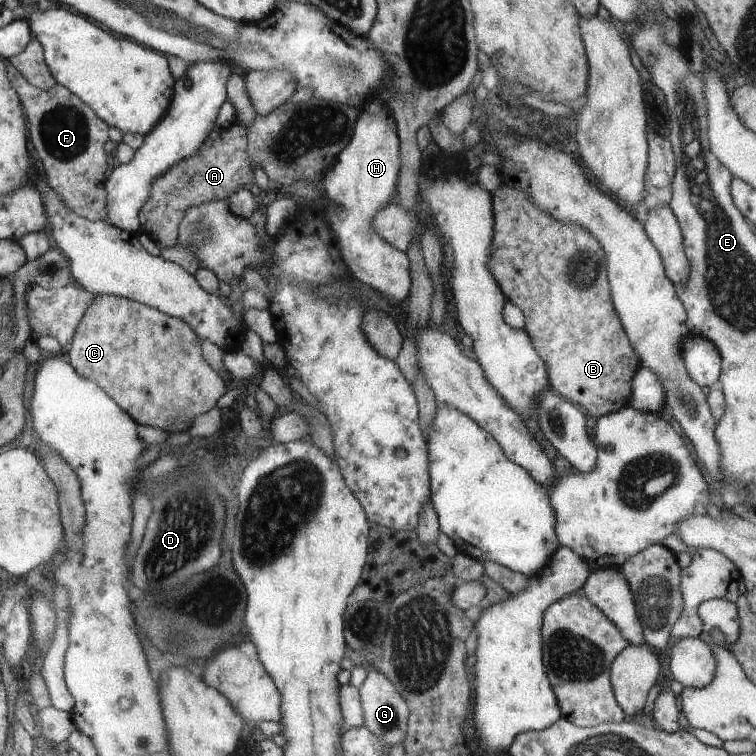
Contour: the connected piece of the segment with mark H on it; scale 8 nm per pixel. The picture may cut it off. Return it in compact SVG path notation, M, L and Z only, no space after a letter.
M376 96L376 100L366 102L366 106L364 106L364 110L358 116L358 122L354 126L352 140L338 154L334 168L324 176L324 190L330 198L330 202L336 202L338 206L333 208L332 212L324 212L322 218L330 226L332 234L336 236L344 264L358 278L359 283L363 283L366 287L384 296L390 296L390 298L403 302L408 298L412 285L408 256L389 244L388 240L382 238L374 228L374 220L380 214L380 210L384 210L390 206L391 200L398 198L398 180L400 180L401 166L400 140L398 139L395 119L391 110L384 106L383 100Z

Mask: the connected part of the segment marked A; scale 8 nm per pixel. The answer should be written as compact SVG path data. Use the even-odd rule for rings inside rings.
M239 122L230 126L228 129L215 128L208 134L208 138L204 140L204 144L200 146L197 154L180 160L178 164L174 164L172 168L168 168L160 178L154 180L152 188L150 188L150 196L146 200L146 204L142 206L142 210L138 212L140 224L146 228L147 234L155 240L160 240L161 248L175 247L178 242L178 228L180 222L188 210L204 204L204 202L216 202L218 200L228 201L238 190L243 187L250 187L255 181L255 174L248 164L248 156L246 156L247 146L247 130L246 127Z

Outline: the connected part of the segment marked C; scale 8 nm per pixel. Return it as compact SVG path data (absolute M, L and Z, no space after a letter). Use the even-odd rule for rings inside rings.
M115 295L94 296L75 329L64 357L78 376L96 382L132 420L169 434L190 430L194 425L192 420L214 408L219 398L228 392L228 384L203 358L200 338L184 320Z

